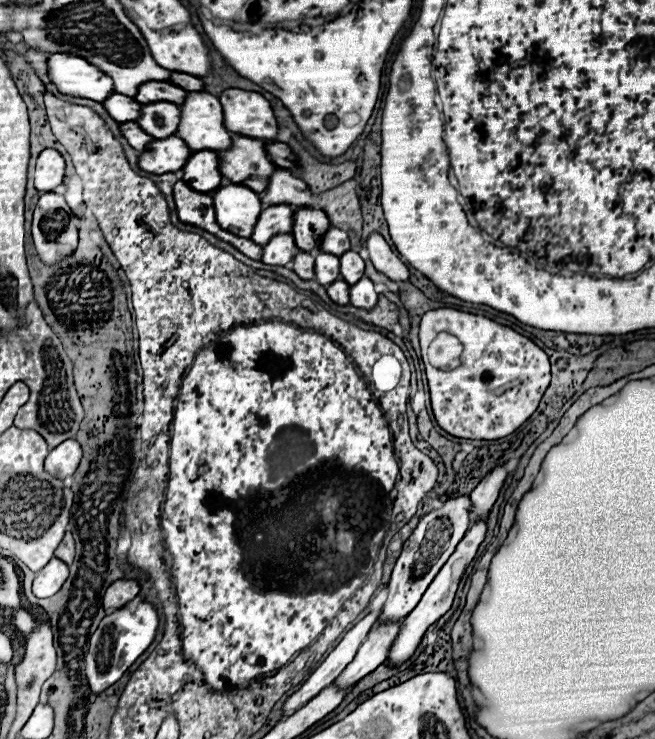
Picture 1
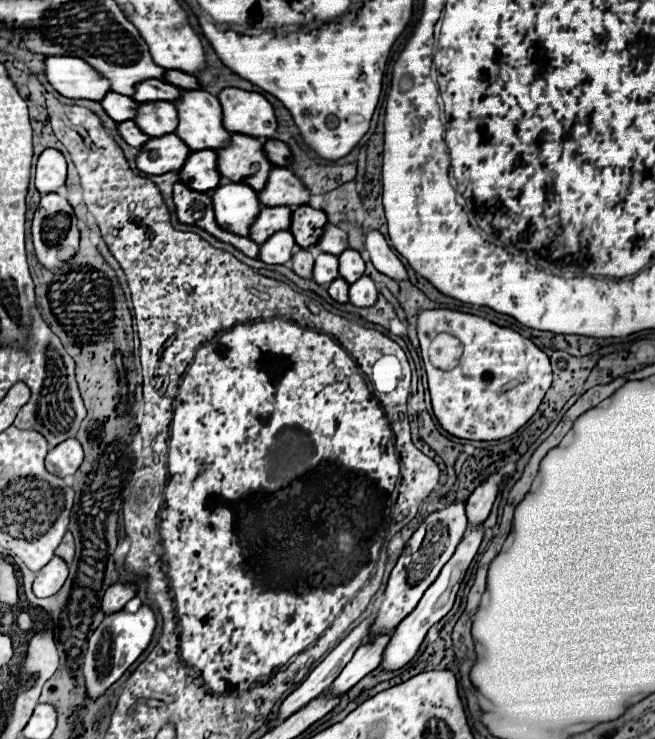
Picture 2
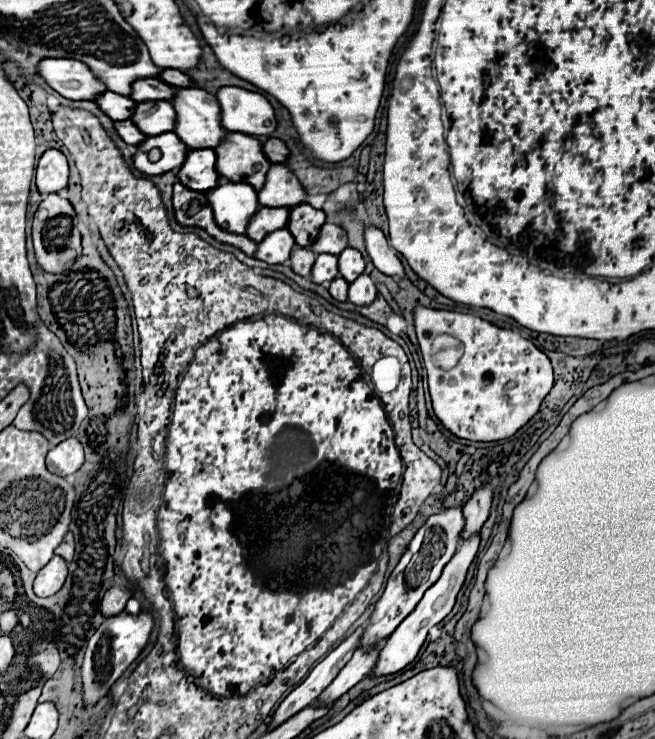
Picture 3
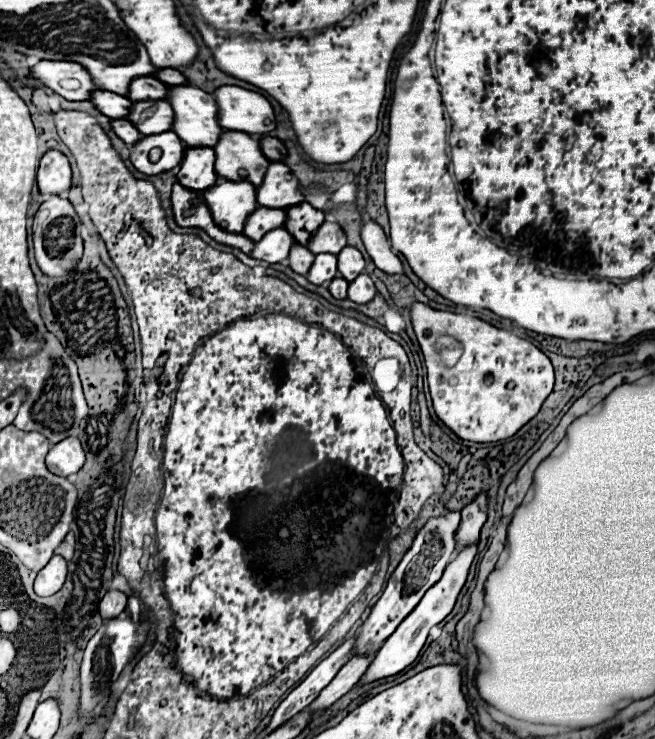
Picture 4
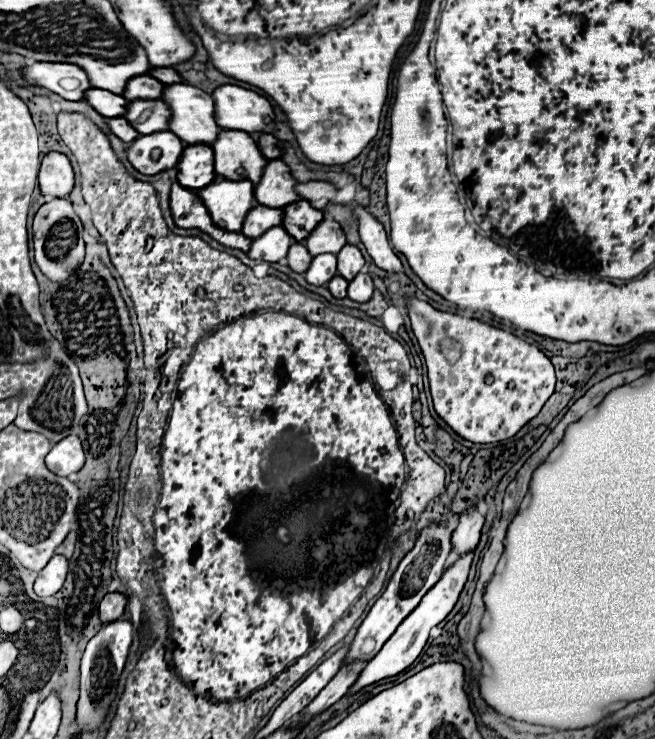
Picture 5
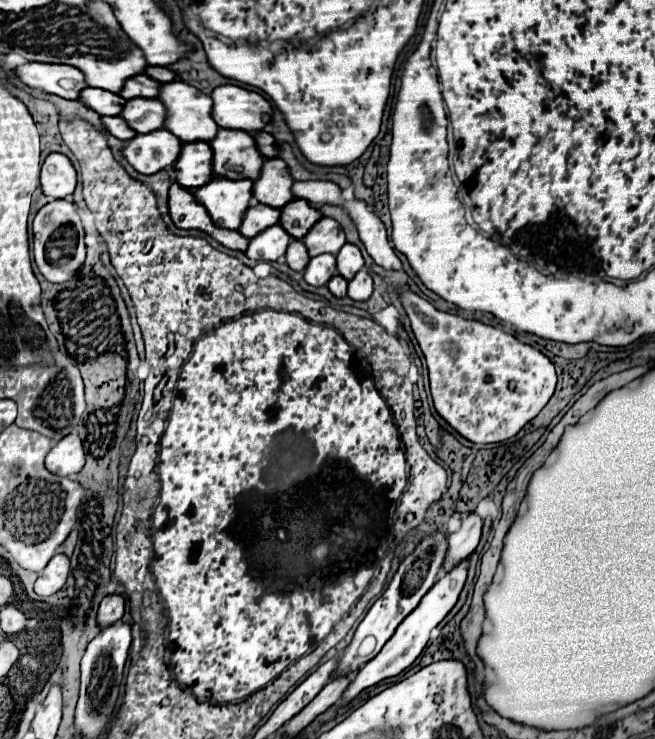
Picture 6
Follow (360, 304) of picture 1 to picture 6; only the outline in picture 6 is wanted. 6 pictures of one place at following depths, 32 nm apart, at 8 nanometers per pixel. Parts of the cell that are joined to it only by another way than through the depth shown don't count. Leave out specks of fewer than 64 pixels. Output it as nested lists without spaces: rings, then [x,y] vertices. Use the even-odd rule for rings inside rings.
[[[360,270],[350,282],[348,282],[348,296],[352,300],[368,300],[372,294],[372,278],[368,272]]]

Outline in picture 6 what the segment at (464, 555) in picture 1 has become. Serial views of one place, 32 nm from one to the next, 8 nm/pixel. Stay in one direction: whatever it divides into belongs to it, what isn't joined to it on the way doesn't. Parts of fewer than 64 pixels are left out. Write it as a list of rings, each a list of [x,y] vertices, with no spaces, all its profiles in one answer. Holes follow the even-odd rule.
[[[462,560],[452,572],[448,572],[448,576],[440,578],[440,580],[426,592],[426,596],[424,596],[424,598],[420,600],[420,604],[412,610],[412,614],[410,614],[406,620],[402,620],[402,624],[396,628],[394,636],[388,640],[388,644],[384,644],[384,648],[378,652],[378,656],[372,658],[368,664],[364,664],[364,666],[358,670],[356,678],[354,678],[354,680],[348,684],[348,688],[342,692],[338,704],[342,704],[342,706],[350,704],[364,688],[374,686],[376,682],[380,682],[380,680],[384,680],[384,678],[390,678],[390,676],[400,674],[404,668],[408,668],[408,666],[422,654],[422,650],[424,650],[426,644],[428,644],[428,634],[430,634],[430,630],[436,628],[436,626],[444,620],[444,616],[452,610],[452,606],[458,602],[458,594],[462,592],[462,586],[464,586],[464,582],[466,582],[466,572],[468,572],[468,560]]]

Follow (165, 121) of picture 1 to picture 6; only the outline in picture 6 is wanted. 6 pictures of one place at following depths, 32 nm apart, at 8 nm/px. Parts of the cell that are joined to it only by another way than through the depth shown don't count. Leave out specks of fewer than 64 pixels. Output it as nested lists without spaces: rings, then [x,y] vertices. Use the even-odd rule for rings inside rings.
[[[132,98],[124,104],[120,118],[124,118],[136,132],[152,132],[156,128],[164,128],[166,110],[156,98]]]

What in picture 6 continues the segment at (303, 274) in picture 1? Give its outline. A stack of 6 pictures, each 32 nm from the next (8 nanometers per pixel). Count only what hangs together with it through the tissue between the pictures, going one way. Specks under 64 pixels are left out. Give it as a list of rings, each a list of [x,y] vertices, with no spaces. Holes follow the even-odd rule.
[[[292,240],[288,244],[288,250],[286,250],[286,264],[296,270],[296,272],[302,272],[306,266],[308,266],[308,252],[306,252],[306,246],[302,244],[302,240]]]

